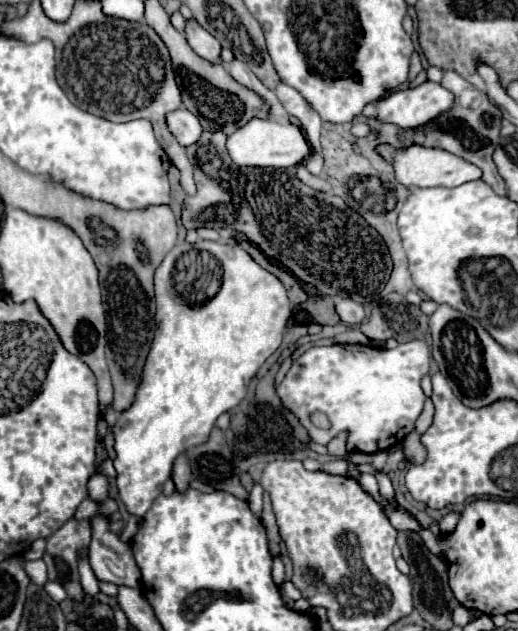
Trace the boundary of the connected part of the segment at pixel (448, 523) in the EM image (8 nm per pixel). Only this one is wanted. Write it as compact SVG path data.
M450 512L448 516L444 516L442 522L440 522L440 532L444 532L444 534L454 532L454 528L458 524L458 518L460 518L460 514L456 514L456 512Z

